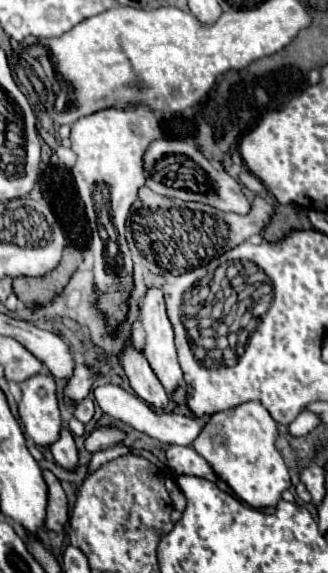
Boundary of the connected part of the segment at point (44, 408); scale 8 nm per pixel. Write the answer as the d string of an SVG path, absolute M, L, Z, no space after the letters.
M36 374L22 382L22 402L18 412L26 434L36 442L36 446L48 448L60 438L62 420L58 412L56 386L50 376Z

